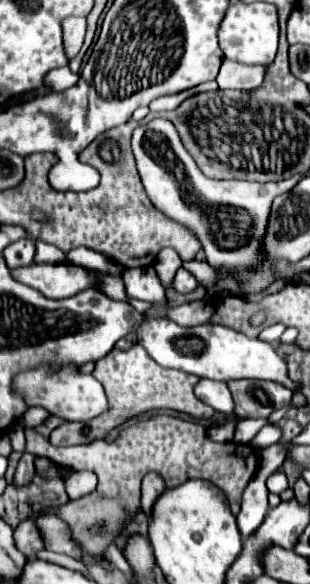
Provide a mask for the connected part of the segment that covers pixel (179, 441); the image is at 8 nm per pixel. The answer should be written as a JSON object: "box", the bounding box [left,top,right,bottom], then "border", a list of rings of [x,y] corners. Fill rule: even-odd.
{"box":[26,416,256,556],"border":[[[152,416],[150,420],[144,422],[136,422],[134,426],[128,426],[126,430],[122,430],[118,434],[116,440],[106,442],[106,440],[94,440],[90,444],[76,444],[76,446],[52,446],[42,434],[38,434],[34,428],[26,428],[26,452],[34,454],[34,456],[46,456],[52,462],[56,462],[62,468],[72,468],[72,470],[90,470],[98,476],[98,488],[88,494],[82,496],[80,500],[70,500],[68,504],[60,506],[58,510],[50,510],[54,514],[58,514],[64,522],[68,522],[68,526],[72,528],[72,536],[74,540],[78,540],[82,544],[82,548],[92,554],[92,556],[104,556],[106,546],[110,542],[114,542],[114,536],[122,530],[122,526],[136,514],[138,506],[140,506],[140,482],[144,478],[146,472],[158,472],[162,474],[162,478],[166,480],[166,488],[174,488],[180,486],[182,482],[190,480],[190,478],[204,478],[210,480],[212,484],[216,484],[228,498],[230,502],[230,510],[236,516],[240,512],[240,502],[242,502],[242,492],[248,484],[248,480],[254,476],[256,472],[256,452],[250,446],[244,444],[218,444],[212,442],[206,434],[206,428],[202,424],[196,422],[186,422],[180,418],[172,418],[172,416]]]}

